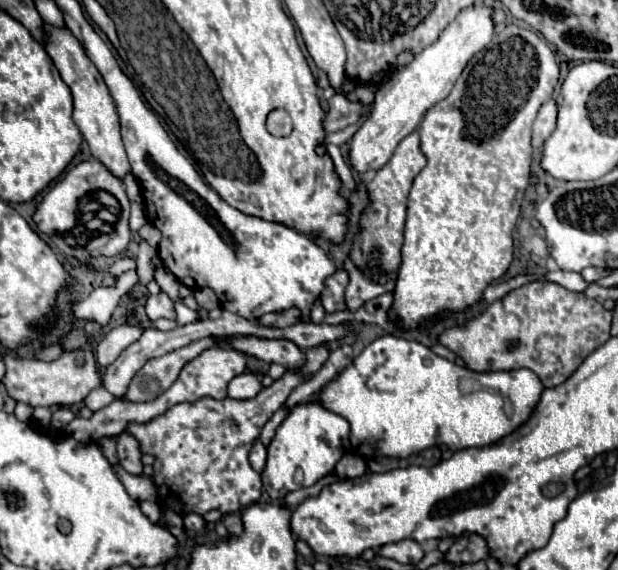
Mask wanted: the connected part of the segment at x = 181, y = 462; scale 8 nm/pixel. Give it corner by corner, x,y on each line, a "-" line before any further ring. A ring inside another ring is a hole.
313,347
307,349
305,355
307,361
301,371
287,371
279,381
273,381
271,387
261,389
261,393
253,399
237,401
225,397
223,401
217,401
203,397
195,403
177,403
147,423
129,423
125,427
125,431
137,439
141,451
155,457
153,483
157,487
159,507
173,509
179,515
205,515
211,509
227,515
239,513
259,501
261,475
249,465
249,451
263,425
287,401
289,393
299,383
305,383
321,369
329,357
329,351
323,347

